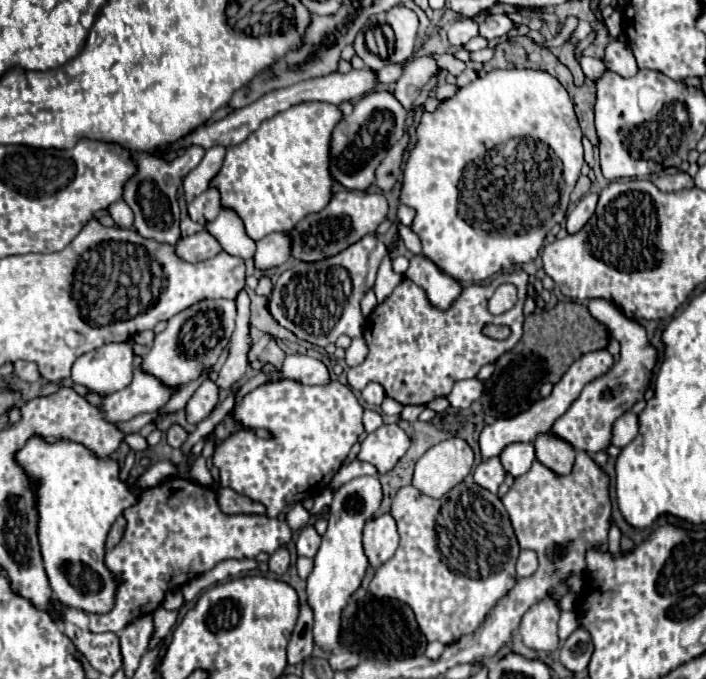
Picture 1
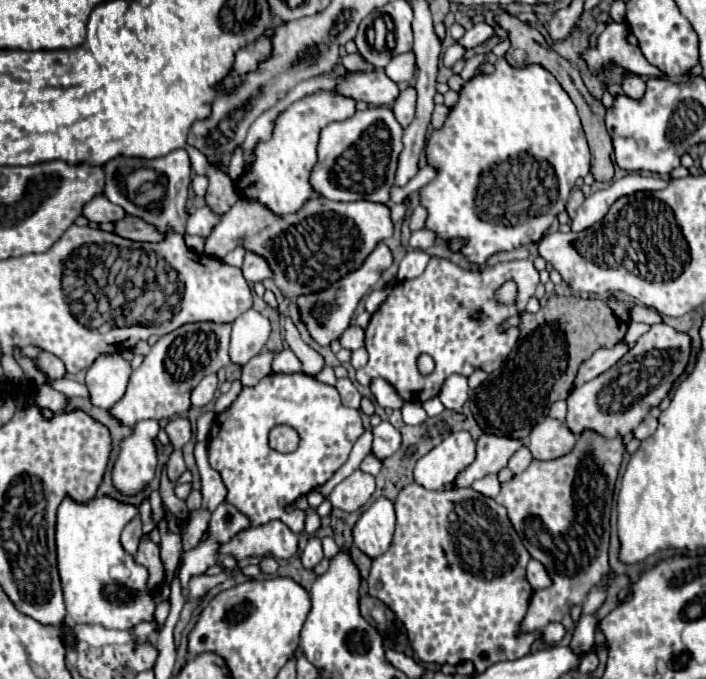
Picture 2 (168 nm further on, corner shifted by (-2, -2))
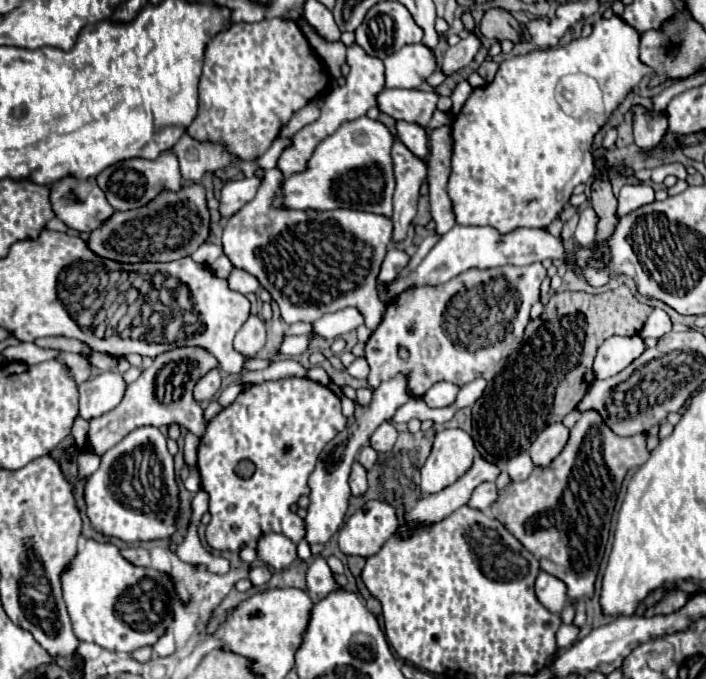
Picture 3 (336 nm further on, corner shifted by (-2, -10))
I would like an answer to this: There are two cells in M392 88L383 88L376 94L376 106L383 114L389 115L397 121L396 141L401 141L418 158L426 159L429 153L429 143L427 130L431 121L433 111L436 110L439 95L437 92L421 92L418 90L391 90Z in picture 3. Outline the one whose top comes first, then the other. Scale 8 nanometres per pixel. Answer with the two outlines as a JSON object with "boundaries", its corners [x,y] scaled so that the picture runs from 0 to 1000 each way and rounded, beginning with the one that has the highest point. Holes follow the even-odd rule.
{"boundaries":[[[[542,130],[533,138],[533,156],[542,168],[559,177],[589,180],[605,189],[610,178],[613,163],[618,162],[622,140],[619,135],[596,135],[592,133],[554,133]]],[[[575,177],[562,178],[561,208],[568,208],[592,233],[603,234],[608,225],[605,189],[589,183],[589,180],[576,180]]]]}

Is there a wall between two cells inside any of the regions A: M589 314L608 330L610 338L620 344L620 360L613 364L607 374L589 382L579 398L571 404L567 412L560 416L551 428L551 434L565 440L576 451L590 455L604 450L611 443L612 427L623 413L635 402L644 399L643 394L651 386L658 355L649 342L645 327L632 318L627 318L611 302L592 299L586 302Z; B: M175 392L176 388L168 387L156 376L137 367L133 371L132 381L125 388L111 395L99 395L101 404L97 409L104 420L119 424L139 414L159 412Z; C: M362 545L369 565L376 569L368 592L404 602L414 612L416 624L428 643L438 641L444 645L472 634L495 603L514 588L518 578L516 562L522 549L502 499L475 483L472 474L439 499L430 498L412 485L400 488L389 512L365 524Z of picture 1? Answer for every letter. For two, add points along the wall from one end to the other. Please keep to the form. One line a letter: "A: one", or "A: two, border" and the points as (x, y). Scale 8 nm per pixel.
A: one
B: one
C: two, border (389, 511), (397, 529), (398, 545), (394, 554), (376, 569)

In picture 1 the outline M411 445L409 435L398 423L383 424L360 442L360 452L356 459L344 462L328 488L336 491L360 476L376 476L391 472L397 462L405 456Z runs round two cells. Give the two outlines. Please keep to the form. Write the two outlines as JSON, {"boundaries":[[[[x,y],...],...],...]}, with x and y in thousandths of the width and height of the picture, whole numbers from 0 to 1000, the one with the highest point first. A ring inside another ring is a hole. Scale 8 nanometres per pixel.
{"boundaries":[[[[564,623],[542,624],[510,651],[504,676],[531,686],[535,700],[554,695],[582,655],[579,641]]],[[[507,676],[487,680],[487,683],[482,688],[482,692],[479,692],[475,701],[472,701],[472,707],[469,707],[465,719],[469,723],[476,723],[483,719],[486,713],[496,710],[496,707],[517,700],[535,703],[534,692],[528,683],[523,683],[523,680],[513,680]]]]}

